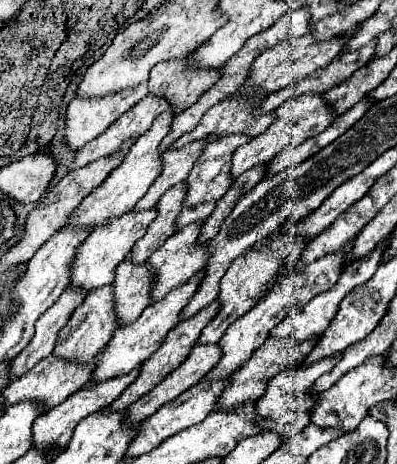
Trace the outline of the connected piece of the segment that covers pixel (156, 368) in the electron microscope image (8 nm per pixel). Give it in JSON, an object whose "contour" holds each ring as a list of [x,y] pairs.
{"contour":[[[213,302],[211,306],[207,306],[205,310],[201,310],[199,314],[195,314],[195,318],[189,318],[187,322],[181,322],[179,326],[175,326],[175,328],[167,334],[167,338],[165,338],[165,342],[161,344],[161,348],[141,364],[141,370],[139,370],[137,380],[135,380],[131,386],[127,386],[127,390],[123,390],[123,394],[121,394],[111,406],[107,406],[107,408],[103,408],[103,410],[107,410],[107,412],[125,410],[131,402],[139,400],[139,398],[145,396],[153,386],[157,386],[171,370],[175,370],[175,368],[189,356],[189,352],[191,352],[191,348],[195,346],[195,340],[199,338],[201,330],[207,326],[207,322],[213,318],[213,314],[217,314],[217,310],[219,310],[219,302]]]}

